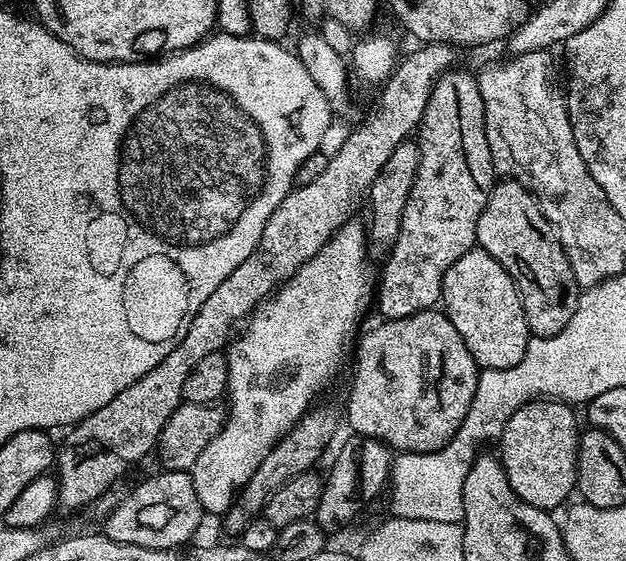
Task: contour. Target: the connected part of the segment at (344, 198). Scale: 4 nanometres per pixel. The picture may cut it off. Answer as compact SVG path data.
M427 43L418 48L394 67L380 88L377 109L366 123L355 128L342 141L337 152L329 155L329 164L327 169L323 169L323 174L308 185L294 186L287 197L279 201L279 209L267 217L263 237L259 237L259 245L255 245L251 257L236 267L216 287L215 293L199 305L199 313L193 315L183 341L179 341L179 345L175 345L175 349L171 349L171 353L167 353L151 373L139 377L135 385L127 385L115 401L107 401L103 409L76 424L62 443L60 440L55 451L55 478L57 502L62 508L65 506L69 511L92 508L98 499L110 494L117 479L124 477L125 470L156 448L163 425L167 425L171 413L175 413L183 401L183 381L187 381L191 369L195 369L203 357L216 351L224 352L253 310L287 282L308 259L315 257L315 253L323 249L326 241L343 224L350 222L352 215L349 214L360 197L362 200L368 192L375 177L379 177L379 169L387 165L398 145L420 128L437 78L456 64L453 62L458 52L448 43Z

